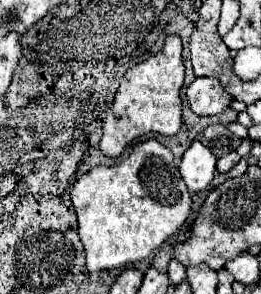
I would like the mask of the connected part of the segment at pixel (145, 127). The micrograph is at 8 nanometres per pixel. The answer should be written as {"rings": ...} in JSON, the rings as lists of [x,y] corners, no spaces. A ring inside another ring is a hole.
{"rings":[[[168,35],[164,47],[142,61],[140,65],[126,71],[120,81],[120,89],[114,97],[112,111],[104,119],[100,149],[108,157],[118,157],[128,143],[144,133],[176,135],[180,131],[182,119],[182,99],[180,89],[184,83],[184,61],[182,61],[182,41],[178,35]]]}

